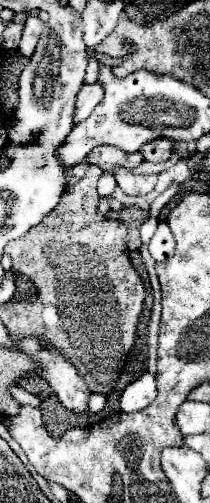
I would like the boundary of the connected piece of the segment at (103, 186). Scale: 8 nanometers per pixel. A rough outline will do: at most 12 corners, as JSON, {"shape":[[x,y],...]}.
{"shape":[[104,173],[98,181],[98,193],[110,195],[116,187],[114,175]]}

